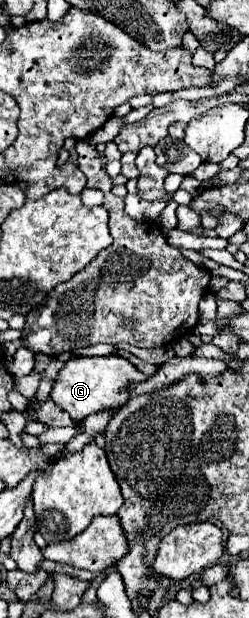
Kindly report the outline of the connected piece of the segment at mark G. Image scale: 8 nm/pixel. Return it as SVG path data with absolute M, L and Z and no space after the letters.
M119 355L109 357L77 357L65 363L65 369L59 371L51 399L65 409L75 423L81 423L85 417L99 411L117 411L121 405L129 401L129 385L145 381L147 375L141 373L133 363Z

